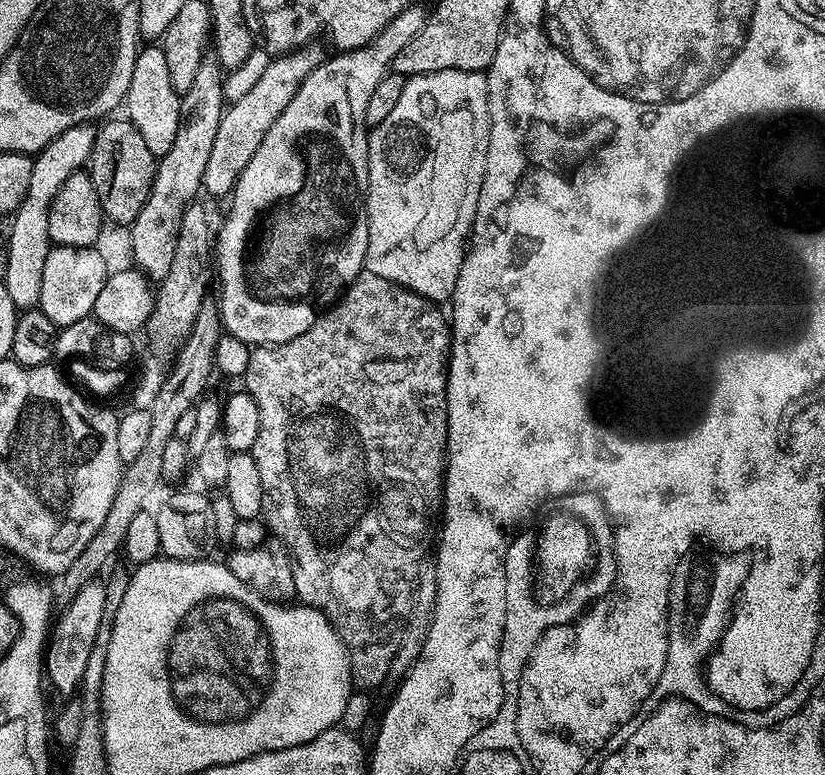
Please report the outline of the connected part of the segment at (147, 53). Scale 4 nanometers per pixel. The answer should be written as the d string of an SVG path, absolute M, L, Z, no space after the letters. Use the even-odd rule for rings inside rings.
M141 47L136 53L134 74L130 78L130 90L126 97L127 119L142 134L150 154L161 157L167 154L170 146L174 146L174 137L180 125L181 93L174 90L174 82L170 82L170 69L166 66L166 54L163 47Z

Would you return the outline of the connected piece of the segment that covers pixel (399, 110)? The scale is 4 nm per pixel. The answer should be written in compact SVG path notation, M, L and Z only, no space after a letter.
M442 70L441 72L422 73L421 76L410 76L404 81L404 89L390 110L389 116L371 129L368 138L368 245L364 267L367 271L378 274L395 284L401 284L411 292L433 302L451 301L456 290L458 274L464 261L466 245L470 240L472 219L478 206L478 194L482 190L482 178L486 170L488 153L488 78L484 72L467 72L466 70Z

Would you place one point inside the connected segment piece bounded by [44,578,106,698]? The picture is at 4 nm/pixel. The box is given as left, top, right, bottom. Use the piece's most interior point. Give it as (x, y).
(71, 639)

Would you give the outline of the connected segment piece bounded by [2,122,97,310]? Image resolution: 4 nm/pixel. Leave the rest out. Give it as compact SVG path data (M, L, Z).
M95 123L79 124L58 134L54 142L46 145L41 152L35 153L30 170L30 186L26 186L26 194L11 217L13 220L12 229L8 232L8 249L3 253L6 258L6 274L2 282L17 310L32 310L40 303L42 270L46 266L50 247L48 239L50 208L54 198L62 190L62 184L91 161L96 130Z

